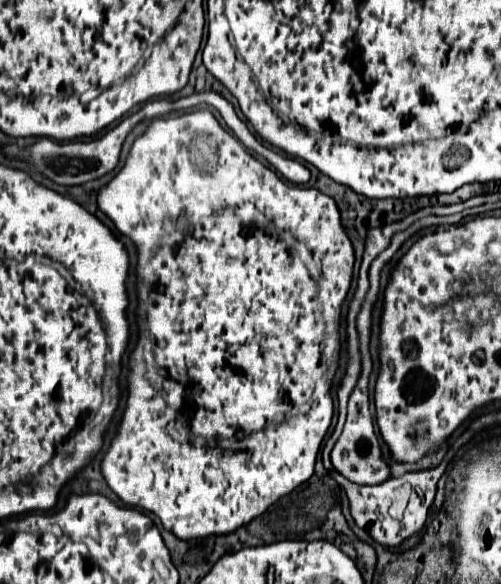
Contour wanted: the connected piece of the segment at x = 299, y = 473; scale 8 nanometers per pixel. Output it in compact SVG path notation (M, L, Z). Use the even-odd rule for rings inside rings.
M197 109L197 111L183 113L179 117L169 117L169 119L153 119L149 123L147 131L133 141L131 151L129 151L121 171L105 187L99 189L97 207L113 221L115 229L121 235L131 239L131 243L135 245L137 255L139 255L139 263L137 263L139 305L136 313L138 314L140 338L133 356L134 368L128 375L127 407L120 425L117 427L117 433L115 433L107 453L103 455L101 473L103 473L109 489L125 505L141 507L145 511L155 513L161 519L163 527L167 531L171 531L173 535L177 535L179 539L205 539L211 535L233 533L235 529L247 525L251 519L263 515L277 499L289 495L297 485L311 479L311 475L315 471L315 461L317 461L321 441L327 435L331 419L333 419L331 388L333 377L338 368L338 360L335 364L327 362L327 355L325 355L325 339L327 339L325 329L327 329L327 325L323 319L323 307L317 301L317 285L311 277L312 273L315 275L317 273L323 277L324 281L329 282L329 291L334 290L333 303L339 303L339 308L341 308L347 297L347 291L351 287L355 251L353 251L351 239L347 237L347 233L341 225L339 209L329 195L323 195L317 189L293 187L293 185L283 183L269 167L265 167L261 161L251 157L245 151L245 145L235 135L227 133L209 109ZM167 213L175 213L175 215L167 217L165 237L163 237L163 219ZM285 229L291 231L299 241L303 241L311 249L315 270L310 270L310 275L305 263L299 257L291 257L289 249L281 241L281 237L285 237ZM154 363L157 367L155 369L155 383L153 383L155 389L149 381L142 377L143 368L153 368ZM153 399L159 399L159 401L165 399L165 407L169 411L153 409L156 408L153 407Z

